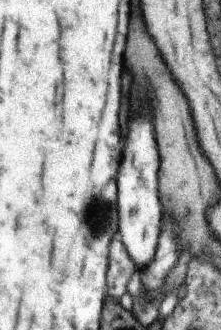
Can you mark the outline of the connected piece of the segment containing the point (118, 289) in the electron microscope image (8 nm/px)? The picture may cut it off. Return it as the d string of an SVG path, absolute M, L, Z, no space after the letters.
M115 235L108 251L107 295L120 298L127 292L128 281L135 270L136 265L127 253L124 243Z

